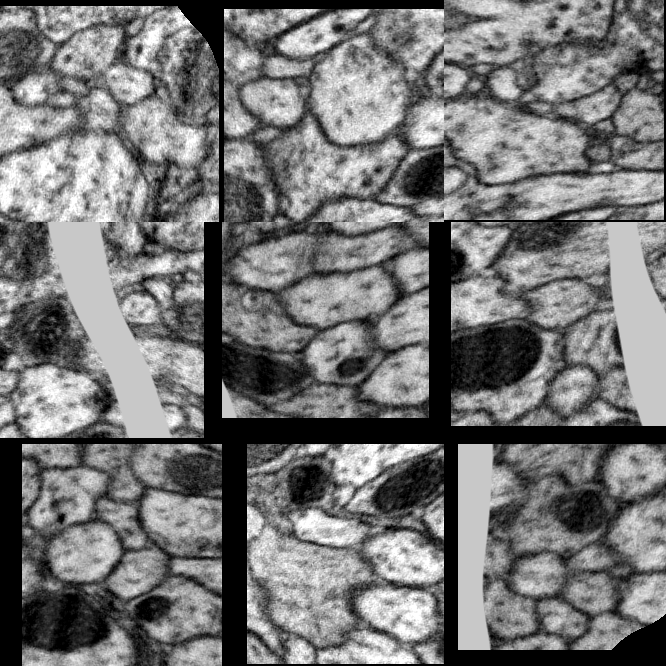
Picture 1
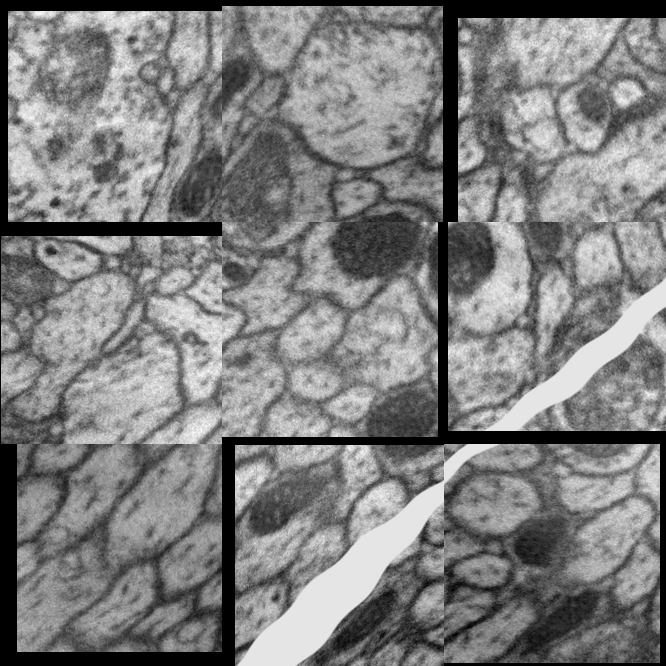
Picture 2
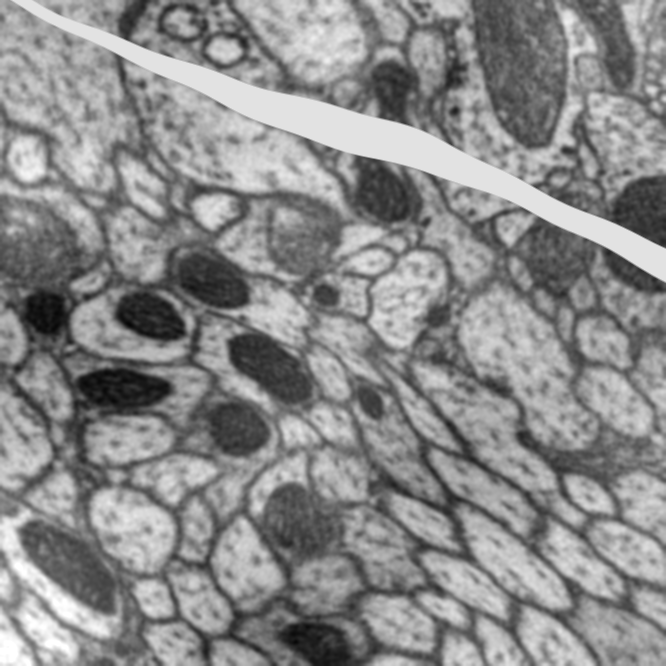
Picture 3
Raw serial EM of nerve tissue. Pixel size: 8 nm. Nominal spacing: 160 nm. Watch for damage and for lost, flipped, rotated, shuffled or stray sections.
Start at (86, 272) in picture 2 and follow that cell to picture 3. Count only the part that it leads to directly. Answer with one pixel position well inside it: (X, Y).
(513, 228)

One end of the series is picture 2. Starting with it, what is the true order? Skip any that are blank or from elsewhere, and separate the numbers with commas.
2, 3, 1

